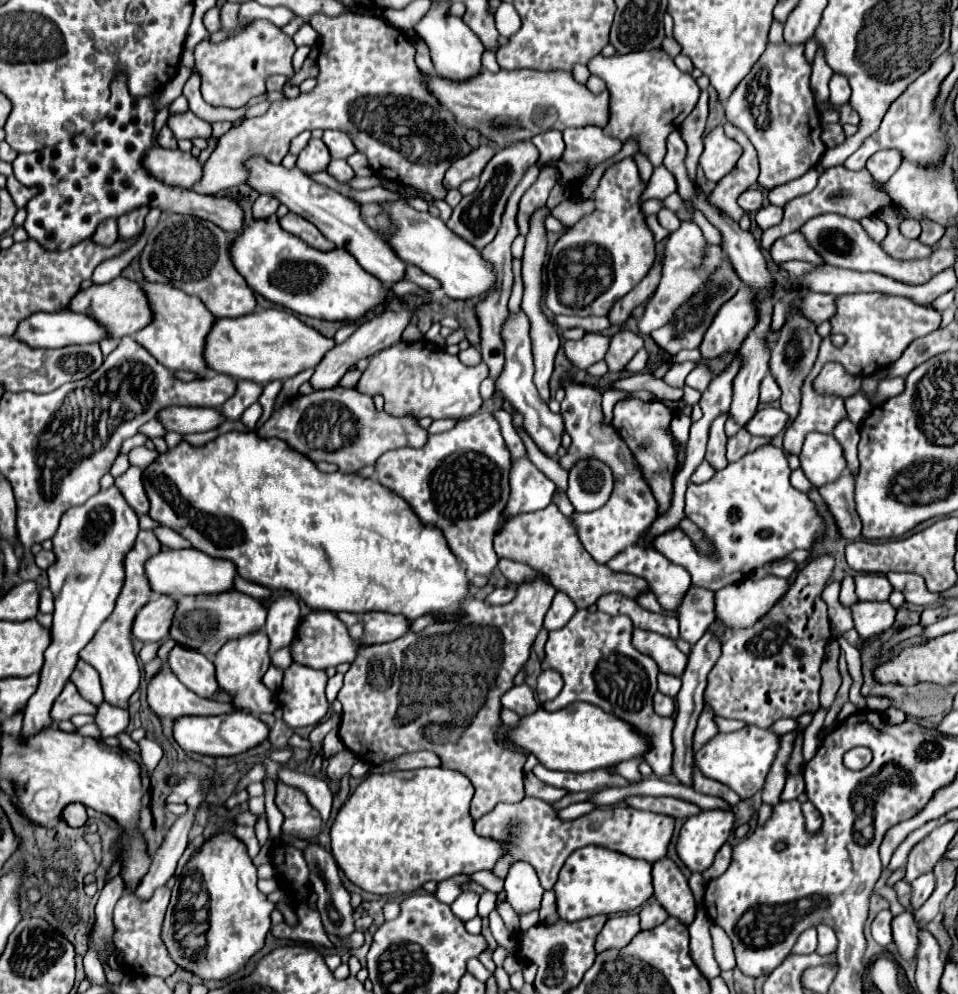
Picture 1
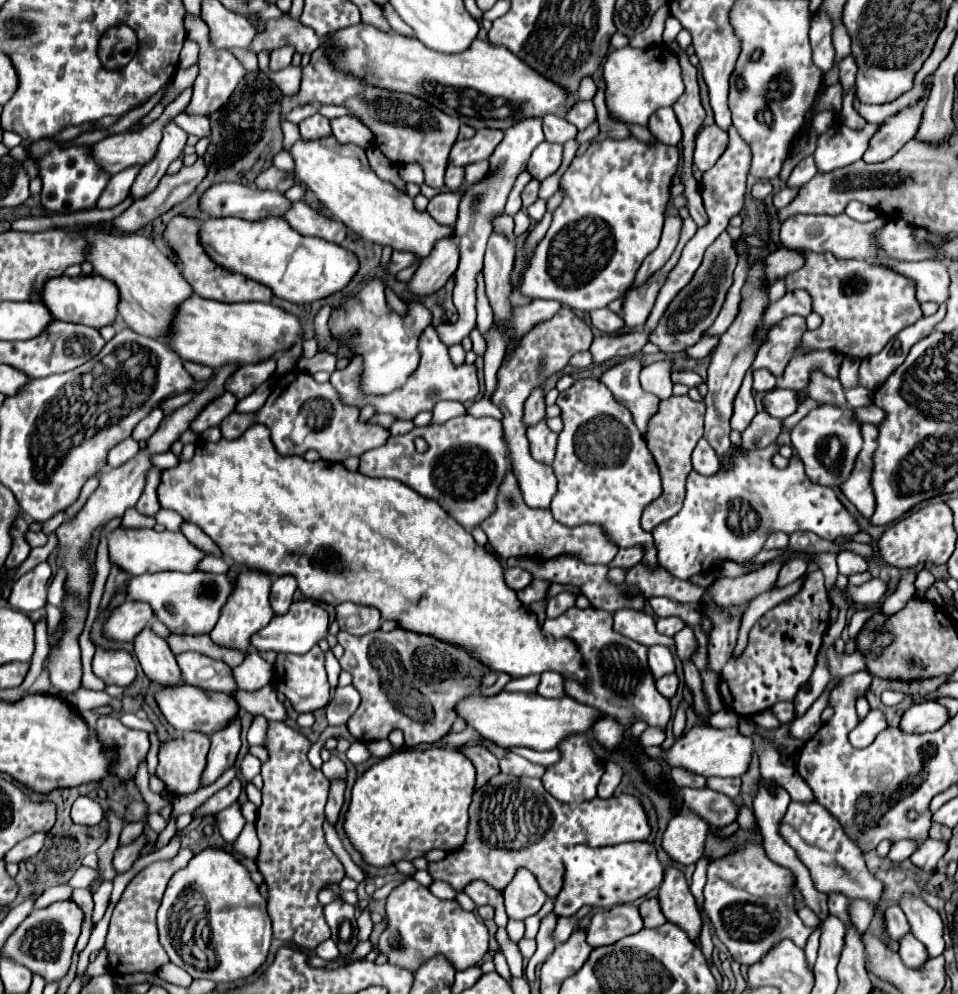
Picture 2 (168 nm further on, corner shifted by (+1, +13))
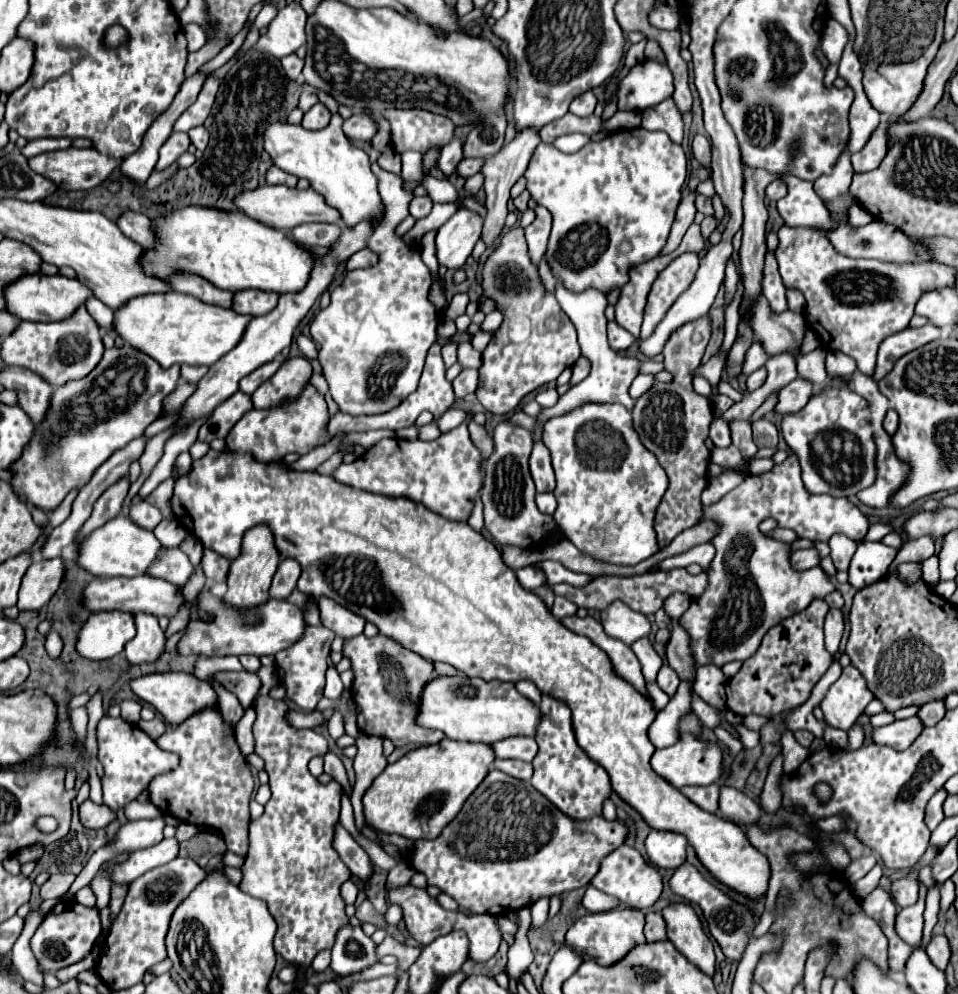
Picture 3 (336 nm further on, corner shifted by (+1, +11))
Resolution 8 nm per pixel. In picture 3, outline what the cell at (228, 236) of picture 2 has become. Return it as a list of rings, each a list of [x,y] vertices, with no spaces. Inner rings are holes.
[[[186,207],[166,215],[164,221],[156,219],[154,229],[158,235],[156,253],[144,253],[144,269],[148,275],[168,277],[176,269],[188,271],[232,293],[240,289],[274,291],[278,295],[296,293],[304,289],[318,261],[312,251],[296,245],[282,231],[260,225],[240,211],[222,213],[218,209]]]

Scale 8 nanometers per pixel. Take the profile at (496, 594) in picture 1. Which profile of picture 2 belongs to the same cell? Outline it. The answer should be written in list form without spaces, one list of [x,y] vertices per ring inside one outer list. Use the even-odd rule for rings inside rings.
[[[512,567],[506,571],[506,585],[514,591],[520,591],[532,583],[532,573],[524,571],[522,567]]]

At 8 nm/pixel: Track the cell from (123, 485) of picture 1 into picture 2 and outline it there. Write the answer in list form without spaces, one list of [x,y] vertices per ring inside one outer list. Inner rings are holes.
[[[156,467],[148,473],[148,483],[146,483],[144,495],[136,503],[136,509],[146,517],[154,517],[160,511],[160,503],[158,503],[158,497],[156,497],[156,489],[158,489],[158,483],[160,483],[160,473],[162,471],[156,469]]]

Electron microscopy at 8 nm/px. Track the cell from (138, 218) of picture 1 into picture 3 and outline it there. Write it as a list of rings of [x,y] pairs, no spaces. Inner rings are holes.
[[[172,133],[160,149],[160,159],[158,159],[154,171],[164,171],[168,165],[172,165],[182,153],[186,153],[188,145],[190,145],[188,133]]]

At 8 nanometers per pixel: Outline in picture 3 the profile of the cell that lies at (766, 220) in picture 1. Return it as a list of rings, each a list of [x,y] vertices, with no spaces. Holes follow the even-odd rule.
[[[786,175],[784,181],[788,185],[788,195],[778,201],[778,211],[784,223],[792,227],[810,227],[810,225],[826,227],[828,209],[814,193],[812,183],[800,181],[798,177],[792,175]]]

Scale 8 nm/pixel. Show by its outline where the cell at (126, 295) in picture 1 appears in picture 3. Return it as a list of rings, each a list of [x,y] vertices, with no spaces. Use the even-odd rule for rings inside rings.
[[[24,275],[16,283],[6,289],[6,309],[12,311],[22,321],[64,321],[64,317],[72,317],[80,305],[84,305],[92,297],[92,289],[82,285],[78,279],[68,279],[62,275]]]

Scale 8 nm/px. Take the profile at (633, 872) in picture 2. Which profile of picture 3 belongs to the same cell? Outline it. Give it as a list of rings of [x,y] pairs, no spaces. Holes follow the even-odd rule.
[[[622,845],[616,851],[612,851],[608,857],[604,857],[604,861],[600,863],[600,869],[594,875],[594,879],[590,881],[590,885],[596,887],[596,889],[600,889],[600,891],[604,891],[606,895],[616,897],[622,905],[636,907],[636,909],[648,909],[648,907],[652,907],[654,901],[662,893],[662,877],[658,873],[656,865],[652,865],[650,861],[646,861],[630,845]]]

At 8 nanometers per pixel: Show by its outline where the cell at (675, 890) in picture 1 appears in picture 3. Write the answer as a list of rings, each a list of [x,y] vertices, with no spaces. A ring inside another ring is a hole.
[[[670,903],[664,907],[662,917],[666,921],[668,939],[676,945],[676,949],[704,973],[712,975],[716,967],[712,941],[704,933],[702,921],[694,907],[688,903]]]

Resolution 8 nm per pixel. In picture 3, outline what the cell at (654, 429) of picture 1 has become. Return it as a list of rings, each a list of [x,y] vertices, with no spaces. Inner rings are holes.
[[[560,283],[556,285],[556,299],[560,303],[560,307],[564,309],[564,313],[572,319],[576,331],[578,331],[578,343],[582,347],[582,355],[590,359],[592,363],[592,373],[582,381],[578,383],[576,387],[572,387],[568,393],[564,393],[558,403],[550,409],[544,409],[540,415],[538,415],[538,431],[536,431],[536,439],[540,439],[542,435],[542,425],[554,417],[554,415],[562,415],[562,413],[568,413],[568,409],[574,409],[574,407],[580,407],[582,403],[620,403],[624,405],[626,409],[630,409],[634,405],[634,399],[628,395],[628,389],[632,385],[632,381],[636,379],[638,371],[640,371],[640,361],[636,357],[624,357],[624,355],[618,355],[616,351],[610,349],[608,345],[608,339],[606,339],[606,317],[604,317],[604,309],[606,309],[606,297],[604,293],[596,291],[596,289],[586,289],[584,293],[570,293],[568,289],[564,289]]]

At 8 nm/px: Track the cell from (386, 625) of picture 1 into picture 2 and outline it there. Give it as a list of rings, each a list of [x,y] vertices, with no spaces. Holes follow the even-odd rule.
[[[342,603],[336,607],[336,621],[342,631],[350,635],[366,635],[380,629],[380,615],[374,607],[360,607],[356,603]]]

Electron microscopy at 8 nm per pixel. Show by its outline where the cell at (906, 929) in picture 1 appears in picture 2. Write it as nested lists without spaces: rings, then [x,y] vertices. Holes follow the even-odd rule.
[[[908,933],[904,939],[900,939],[900,951],[898,953],[900,953],[904,965],[910,969],[920,969],[928,961],[926,947],[912,933]]]

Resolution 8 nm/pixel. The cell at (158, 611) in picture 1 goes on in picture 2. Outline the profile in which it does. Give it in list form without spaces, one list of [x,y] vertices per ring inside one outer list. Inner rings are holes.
[[[124,601],[122,605],[114,607],[104,621],[102,633],[110,641],[132,641],[152,619],[152,611],[148,611],[148,603],[132,603]]]

